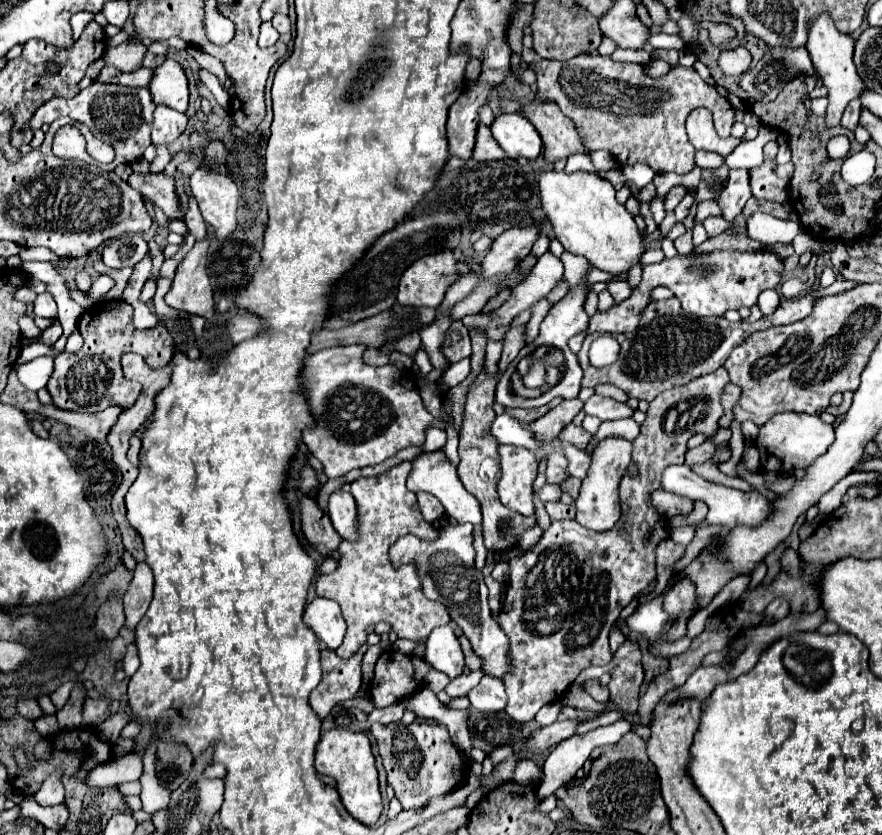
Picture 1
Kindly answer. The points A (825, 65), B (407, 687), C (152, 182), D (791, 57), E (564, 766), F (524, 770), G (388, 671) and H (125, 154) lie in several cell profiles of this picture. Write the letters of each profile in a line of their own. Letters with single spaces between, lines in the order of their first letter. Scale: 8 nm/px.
A
B G
C
D
E
F
H

